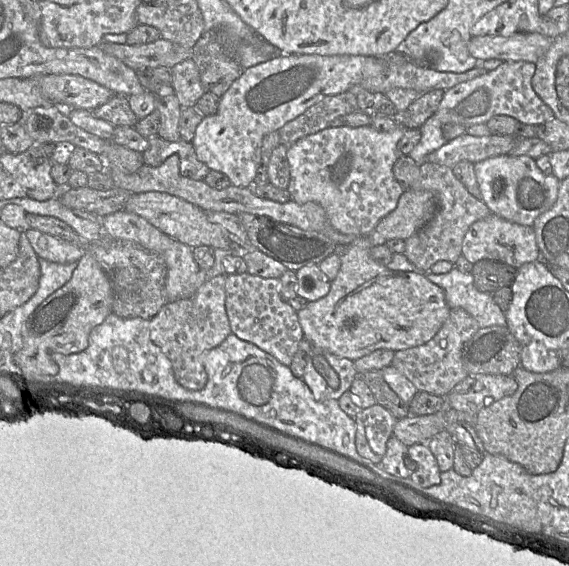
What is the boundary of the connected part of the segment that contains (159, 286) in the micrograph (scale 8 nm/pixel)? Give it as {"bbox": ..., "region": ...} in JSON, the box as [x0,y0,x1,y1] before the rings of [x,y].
{"bbox":[26,213,167,320],"region":[[[27,213],[26,218],[30,229],[36,229],[42,233],[69,241],[82,248],[85,252],[90,252],[94,256],[100,267],[109,277],[113,287],[113,314],[121,318],[139,317],[150,320],[167,303],[165,293],[166,264],[164,258],[158,253],[148,250],[134,242],[111,239],[105,235],[103,235],[101,239],[94,242],[86,242],[67,223],[55,217],[40,216]]]}

